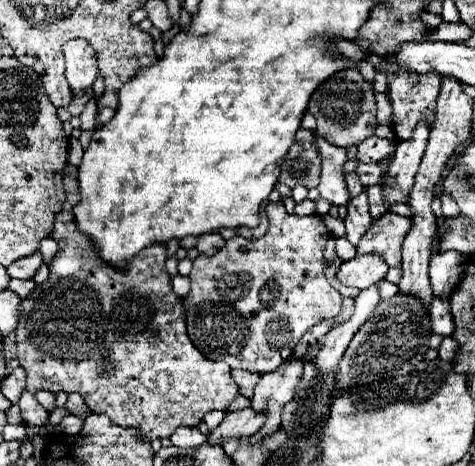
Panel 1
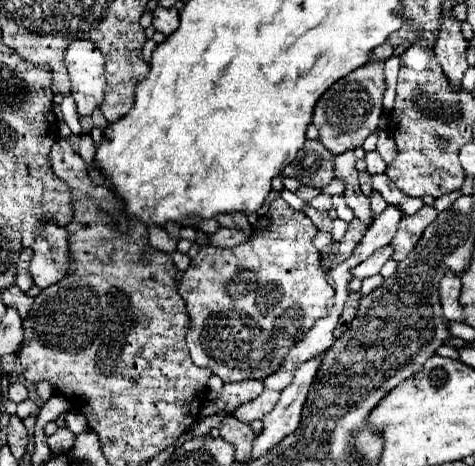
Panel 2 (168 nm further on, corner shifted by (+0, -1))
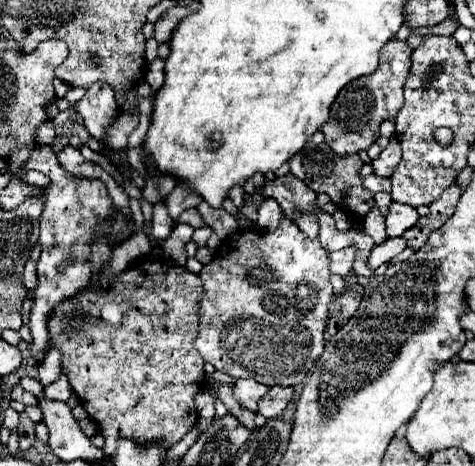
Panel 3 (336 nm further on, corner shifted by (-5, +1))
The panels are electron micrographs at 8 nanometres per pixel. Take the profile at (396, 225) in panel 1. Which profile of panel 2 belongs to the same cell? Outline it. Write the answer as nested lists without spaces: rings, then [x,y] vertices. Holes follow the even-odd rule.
[[[423,206],[415,216],[403,218],[399,222],[399,230],[397,230],[397,234],[395,234],[393,242],[391,242],[391,246],[395,250],[393,258],[397,262],[401,262],[401,260],[407,258],[407,254],[415,248],[417,240],[421,238],[421,232],[437,218],[437,214],[439,212],[433,206]]]

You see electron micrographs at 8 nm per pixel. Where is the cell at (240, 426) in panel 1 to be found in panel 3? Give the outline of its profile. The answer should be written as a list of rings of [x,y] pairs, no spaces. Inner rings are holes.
[[[272,386],[268,394],[264,394],[264,400],[258,402],[258,414],[264,418],[278,418],[282,416],[284,408],[294,396],[294,388],[282,388],[282,386]]]

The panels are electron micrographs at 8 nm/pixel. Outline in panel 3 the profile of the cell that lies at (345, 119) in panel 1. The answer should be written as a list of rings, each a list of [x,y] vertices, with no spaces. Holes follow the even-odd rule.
[[[392,38],[380,50],[380,66],[376,68],[376,72],[352,80],[348,86],[344,86],[338,92],[330,108],[330,120],[320,128],[324,132],[326,144],[336,154],[346,156],[346,154],[356,154],[360,150],[366,150],[370,144],[376,142],[380,122],[396,118],[396,112],[404,104],[402,84],[410,72],[410,54],[412,50],[406,46],[406,42]]]

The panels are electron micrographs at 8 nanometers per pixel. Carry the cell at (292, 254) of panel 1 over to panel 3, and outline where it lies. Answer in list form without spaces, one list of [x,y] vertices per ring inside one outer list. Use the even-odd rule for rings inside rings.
[[[282,218],[280,226],[272,232],[238,230],[220,244],[212,262],[204,264],[200,280],[204,296],[198,302],[200,330],[194,348],[206,362],[236,380],[254,378],[266,386],[296,386],[306,380],[306,372],[314,368],[324,350],[324,320],[334,292],[330,284],[330,258],[318,240],[304,236],[288,218]],[[300,286],[304,286],[304,294],[296,292]]]

